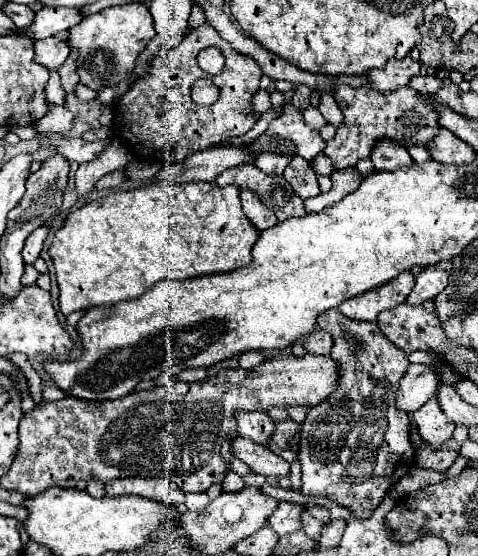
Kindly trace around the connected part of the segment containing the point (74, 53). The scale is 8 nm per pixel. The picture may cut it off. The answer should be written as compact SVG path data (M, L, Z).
M71 48L66 64L58 70L58 74L62 76L62 86L64 86L66 94L74 92L76 84L80 82L80 80L78 80L78 72L76 72L76 58L78 58L78 50Z

